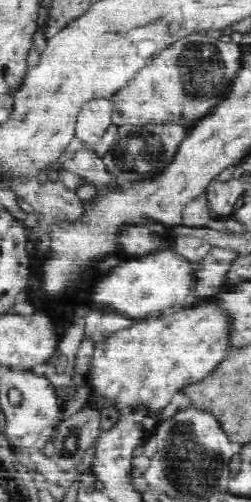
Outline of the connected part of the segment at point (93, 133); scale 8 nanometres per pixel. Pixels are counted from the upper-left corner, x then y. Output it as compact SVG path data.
M108 99L84 103L78 113L74 138L82 147L93 148L112 124L112 106Z

